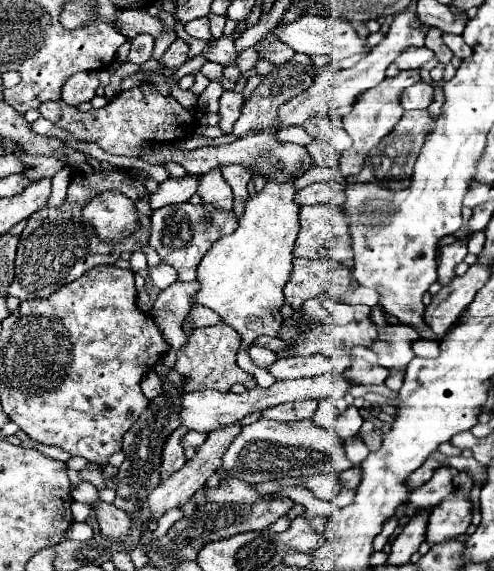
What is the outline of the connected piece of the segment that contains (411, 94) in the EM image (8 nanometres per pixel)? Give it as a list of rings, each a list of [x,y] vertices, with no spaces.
[[[415,83],[401,93],[401,107],[403,109],[427,109],[433,101],[433,87],[429,83]]]

